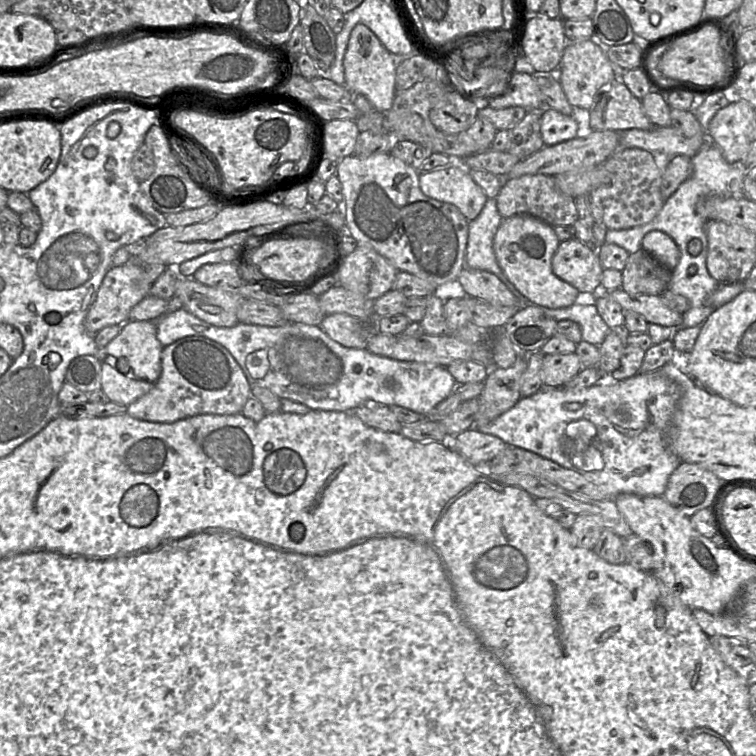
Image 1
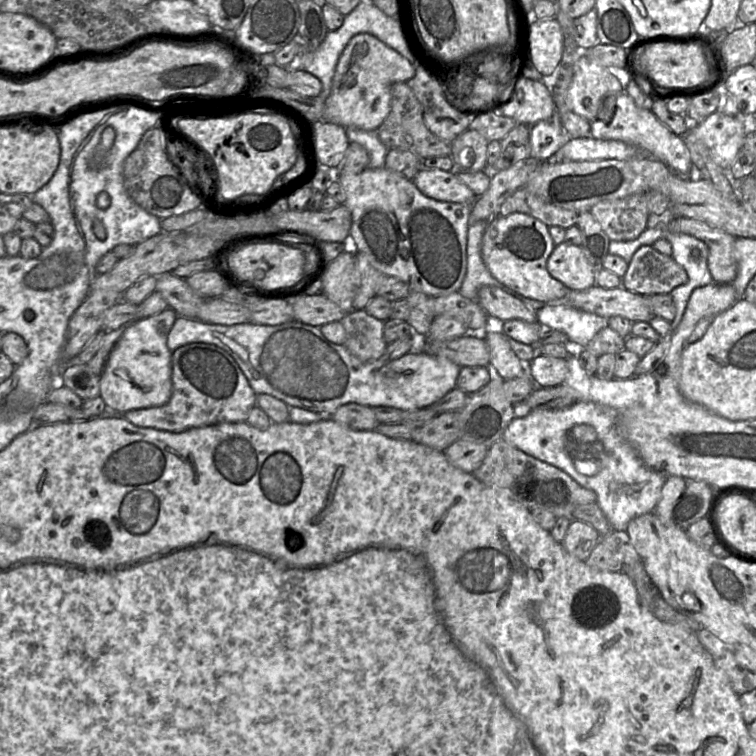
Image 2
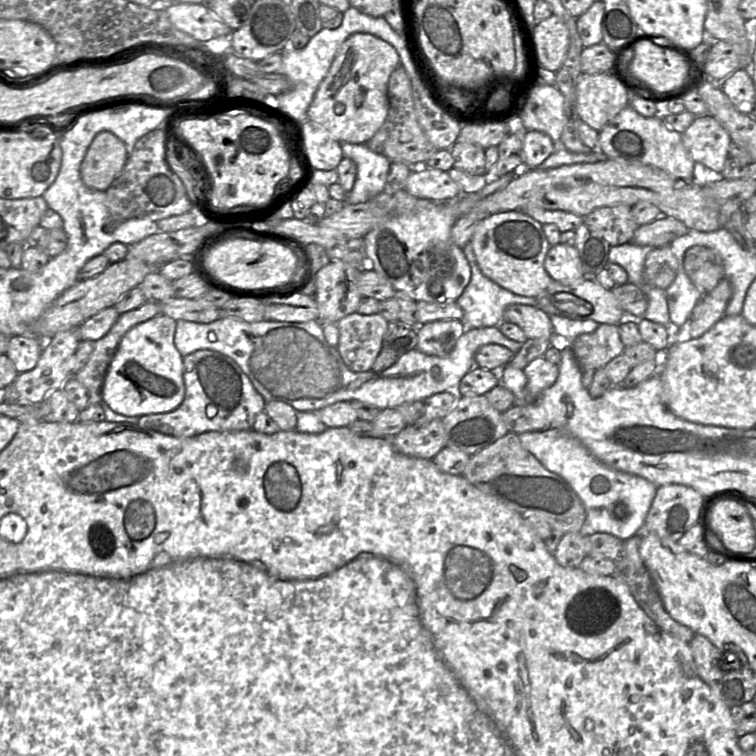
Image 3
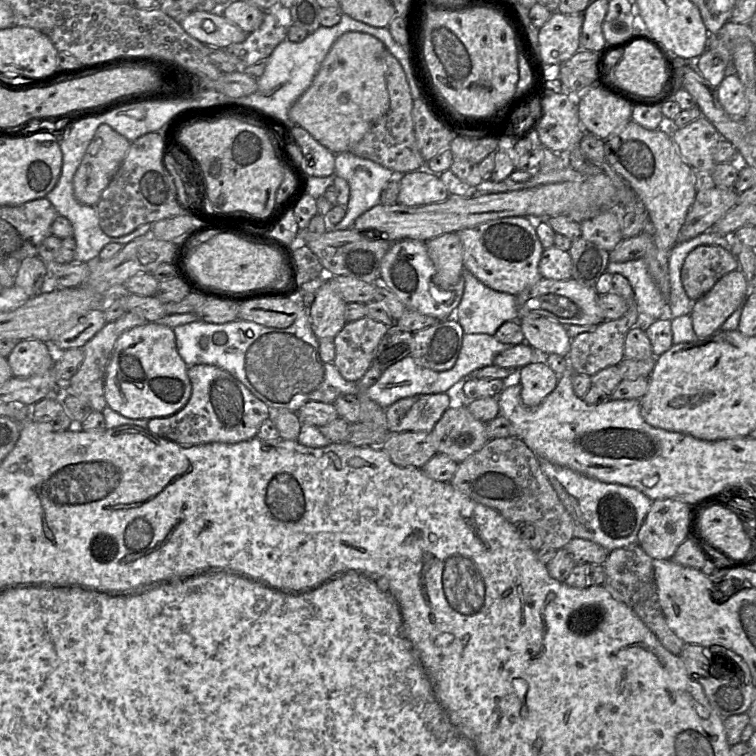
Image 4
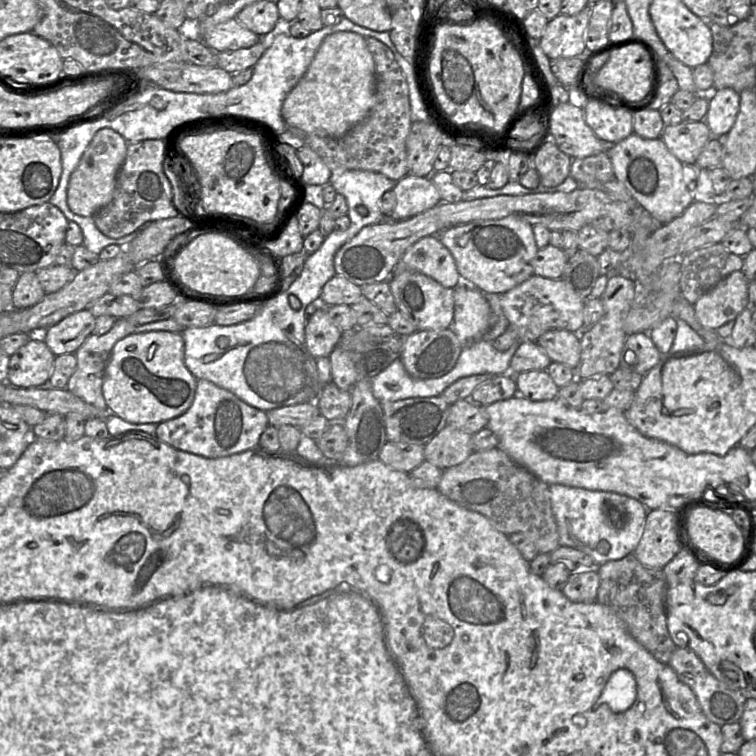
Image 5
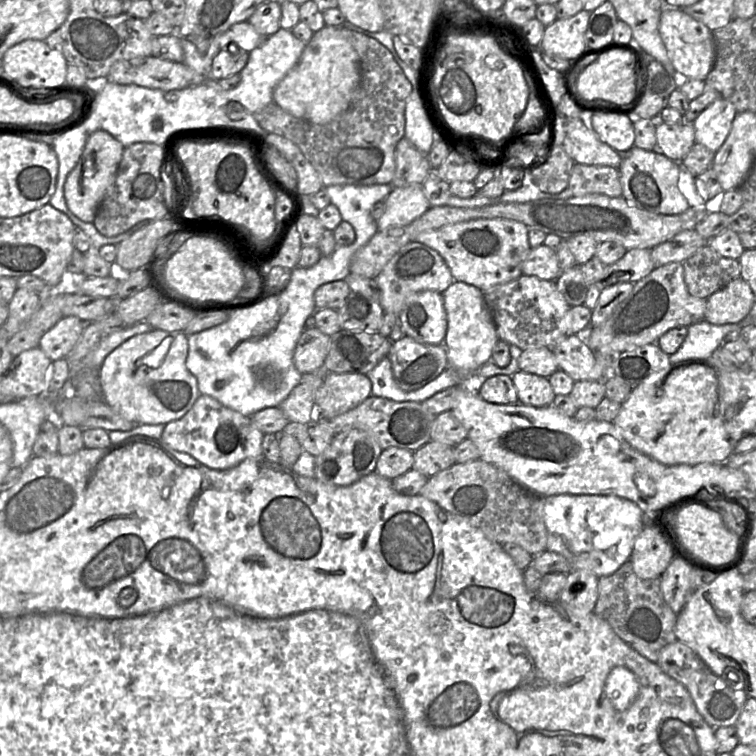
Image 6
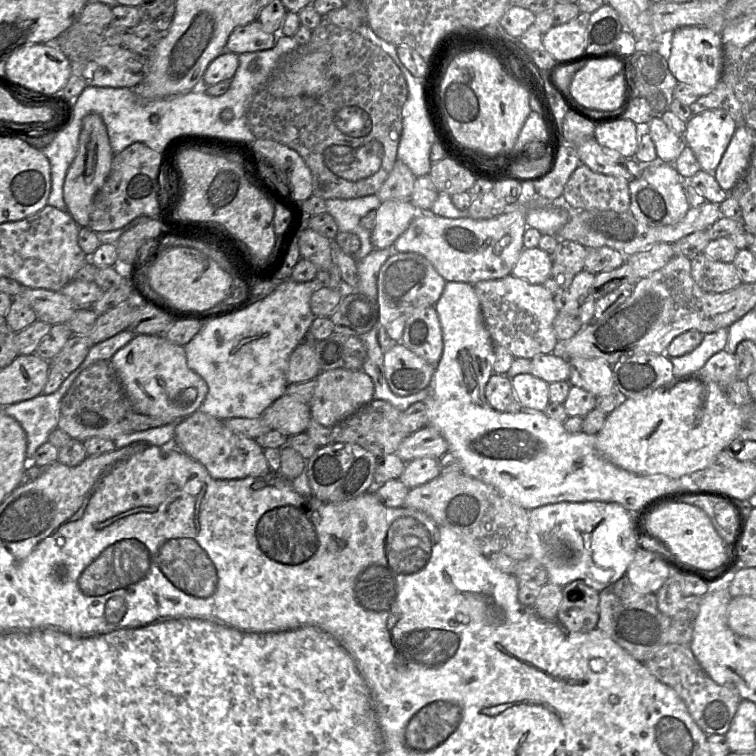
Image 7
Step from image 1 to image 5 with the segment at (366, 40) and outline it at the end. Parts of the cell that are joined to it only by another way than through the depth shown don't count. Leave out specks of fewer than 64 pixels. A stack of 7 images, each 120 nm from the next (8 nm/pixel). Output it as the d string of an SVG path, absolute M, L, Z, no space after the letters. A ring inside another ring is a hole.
M350 31L327 36L317 50L307 72L287 95L281 109L284 121L319 137L340 138L361 122L376 104L376 70L365 37Z

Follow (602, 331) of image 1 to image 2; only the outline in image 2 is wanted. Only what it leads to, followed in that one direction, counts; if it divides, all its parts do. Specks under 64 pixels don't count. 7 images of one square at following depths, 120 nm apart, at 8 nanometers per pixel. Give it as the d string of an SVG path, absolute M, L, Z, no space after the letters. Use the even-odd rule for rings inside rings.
M561 302L546 303L536 311L543 328L564 332L572 349L582 349L607 325L607 319Z

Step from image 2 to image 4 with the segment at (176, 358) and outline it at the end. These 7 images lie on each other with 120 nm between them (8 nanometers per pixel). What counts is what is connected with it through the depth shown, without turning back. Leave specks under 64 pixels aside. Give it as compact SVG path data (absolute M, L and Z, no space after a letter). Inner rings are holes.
M214 365L188 366L192 394L187 404L177 413L148 421L147 429L156 436L169 439L182 446L207 445L212 443L238 443L256 437L261 424L272 419L272 411L258 399L242 382L224 369Z

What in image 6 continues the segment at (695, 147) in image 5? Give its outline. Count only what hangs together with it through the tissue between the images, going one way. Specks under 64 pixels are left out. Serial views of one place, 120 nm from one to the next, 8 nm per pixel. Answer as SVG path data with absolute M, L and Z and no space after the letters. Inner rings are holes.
M658 119L656 138L658 150L675 162L681 162L696 143L691 123L665 123Z

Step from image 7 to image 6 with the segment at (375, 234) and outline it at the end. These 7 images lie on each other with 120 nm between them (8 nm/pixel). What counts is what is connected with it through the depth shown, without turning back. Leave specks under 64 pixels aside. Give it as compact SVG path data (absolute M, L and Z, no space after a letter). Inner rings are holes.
M422 185L393 188L385 199L385 212L377 221L378 231L408 225L429 208Z

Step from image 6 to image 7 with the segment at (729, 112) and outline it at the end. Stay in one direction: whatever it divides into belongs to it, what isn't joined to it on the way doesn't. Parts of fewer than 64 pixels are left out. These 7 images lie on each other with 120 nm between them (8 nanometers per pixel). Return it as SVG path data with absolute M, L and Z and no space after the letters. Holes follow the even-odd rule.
M724 109L705 110L689 118L683 139L694 152L702 171L714 176L737 127Z

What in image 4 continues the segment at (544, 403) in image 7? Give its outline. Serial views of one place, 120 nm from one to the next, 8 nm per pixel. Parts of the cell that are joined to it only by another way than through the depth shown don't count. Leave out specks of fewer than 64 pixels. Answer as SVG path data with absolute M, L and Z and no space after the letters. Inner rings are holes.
M542 356L519 369L516 380L521 385L521 399L528 407L538 406L555 389L559 376Z

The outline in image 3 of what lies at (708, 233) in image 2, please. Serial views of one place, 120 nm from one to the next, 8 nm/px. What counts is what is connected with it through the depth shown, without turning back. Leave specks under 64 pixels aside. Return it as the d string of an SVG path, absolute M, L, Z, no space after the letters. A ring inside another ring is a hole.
M660 216L646 225L639 226L631 242L640 246L657 248L669 245L674 239L687 234L688 231L689 229L681 221Z

